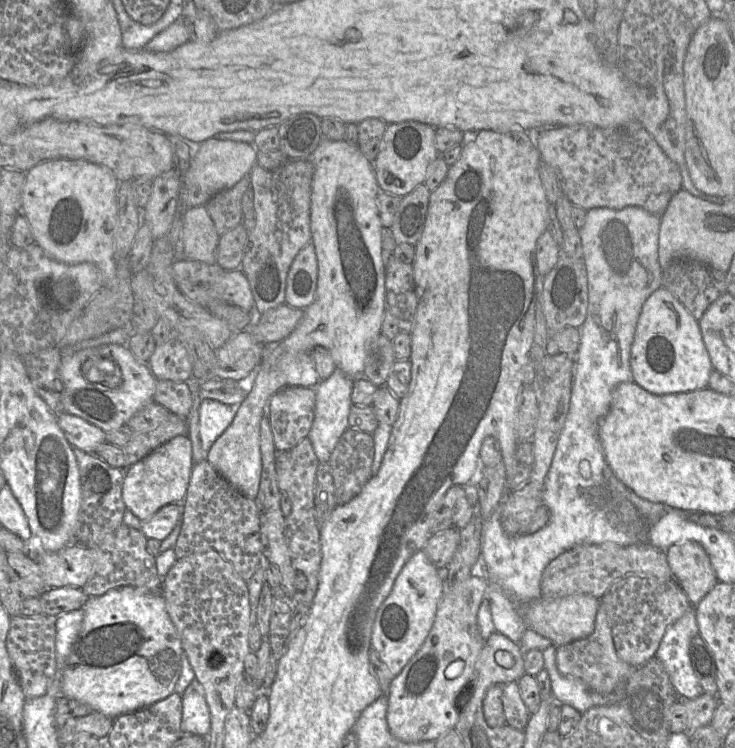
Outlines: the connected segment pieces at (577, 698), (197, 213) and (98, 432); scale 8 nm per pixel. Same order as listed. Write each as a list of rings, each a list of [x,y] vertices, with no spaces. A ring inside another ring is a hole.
[[[551,644],[542,651],[544,668],[550,678],[552,695],[559,705],[574,707],[581,714],[594,706],[615,704],[623,699],[623,684],[614,692],[602,694],[587,689],[578,681],[563,676],[556,665],[557,647]]]
[[[205,206],[187,210],[181,232],[184,257],[187,260],[217,263],[220,235]]]
[[[67,412],[56,416],[59,427],[72,447],[94,453],[101,443],[106,442],[106,432],[86,420]]]

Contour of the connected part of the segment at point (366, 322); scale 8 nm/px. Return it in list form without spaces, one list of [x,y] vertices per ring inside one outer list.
[[[323,138],[319,146],[308,158],[314,168],[313,179],[312,179],[312,191],[311,191],[311,208],[310,208],[310,222],[311,222],[311,242],[313,243],[316,251],[317,262],[318,262],[318,281],[316,287],[316,293],[313,303],[304,309],[304,315],[297,328],[284,340],[273,345],[270,348],[263,350],[263,358],[257,369],[257,376],[254,384],[251,387],[251,391],[247,394],[245,400],[236,408],[236,415],[230,424],[230,426],[223,432],[223,434],[214,442],[212,447],[207,453],[207,460],[211,466],[229,482],[234,488],[250,499],[254,499],[257,496],[259,490],[259,484],[262,472],[262,460],[260,451],[260,421],[264,415],[268,416],[268,402],[273,394],[282,388],[290,386],[300,387],[311,387],[315,388],[320,382],[319,376],[311,360],[311,352],[316,347],[323,347],[328,350],[331,354],[337,369],[350,378],[352,381],[362,377],[364,371],[365,357],[367,344],[379,333],[381,333],[381,325],[384,317],[384,313],[387,310],[386,295],[385,295],[385,277],[386,277],[386,265],[383,260],[383,234],[384,226],[382,225],[379,207],[378,207],[378,194],[380,187],[375,175],[373,163],[362,153],[358,145],[348,143],[346,140],[333,141]]]

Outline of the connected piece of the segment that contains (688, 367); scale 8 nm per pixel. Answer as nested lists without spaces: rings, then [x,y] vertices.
[[[665,287],[644,302],[630,346],[632,380],[655,395],[684,394],[708,387],[713,366],[699,322]]]

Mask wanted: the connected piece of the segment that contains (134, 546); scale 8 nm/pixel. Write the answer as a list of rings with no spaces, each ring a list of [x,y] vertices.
[[[121,524],[108,533],[93,549],[94,572],[82,591],[90,596],[101,596],[107,591],[132,586],[143,593],[161,593],[163,578],[156,569],[155,557],[146,549],[147,538],[140,529],[134,529]]]

